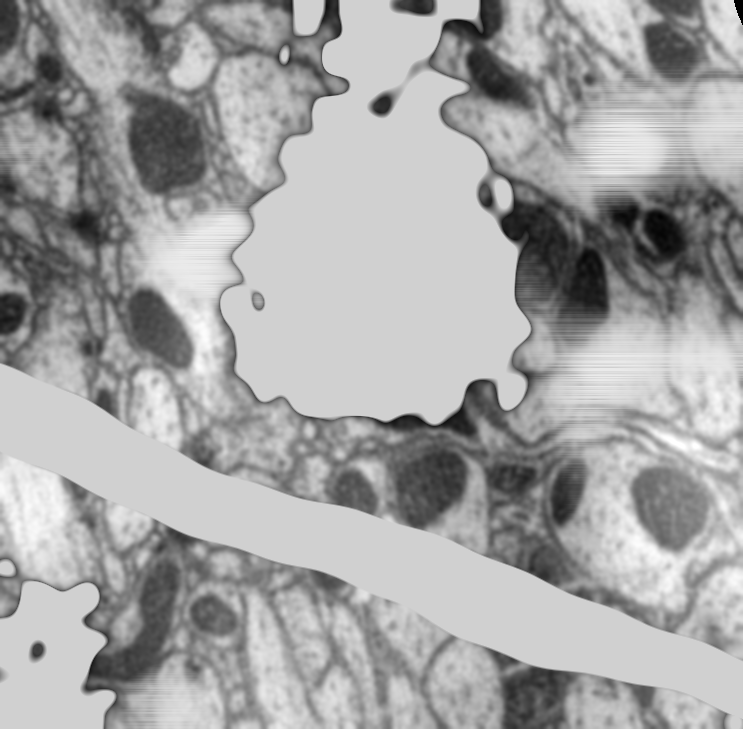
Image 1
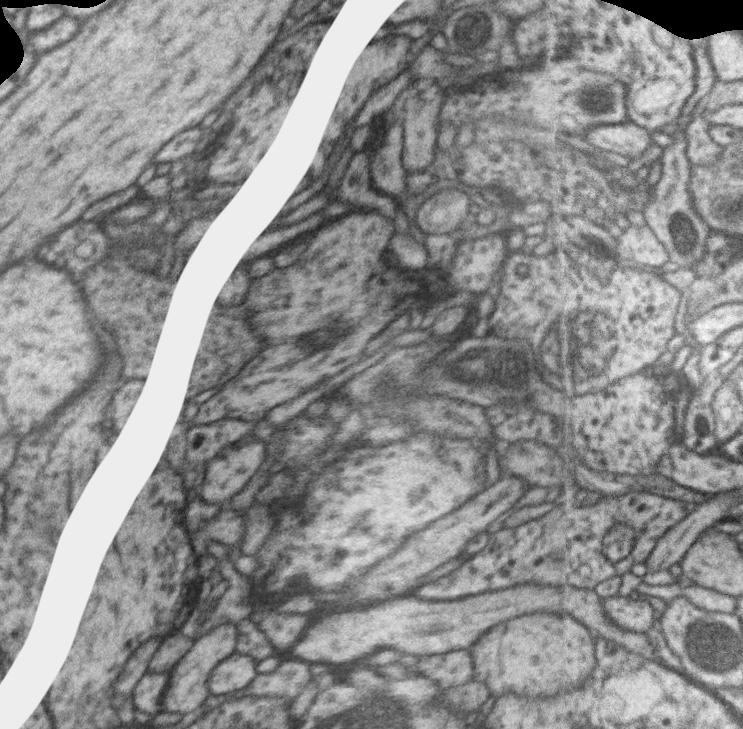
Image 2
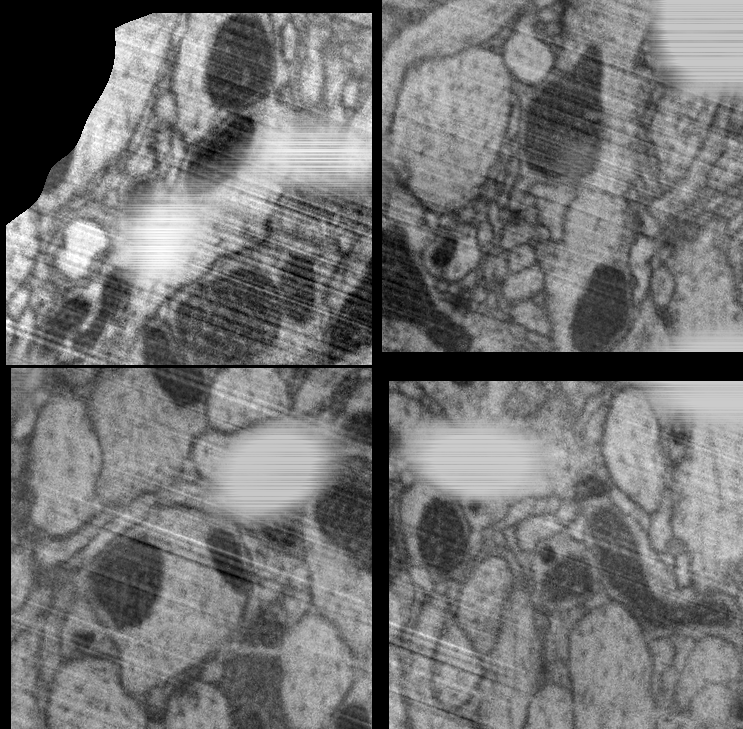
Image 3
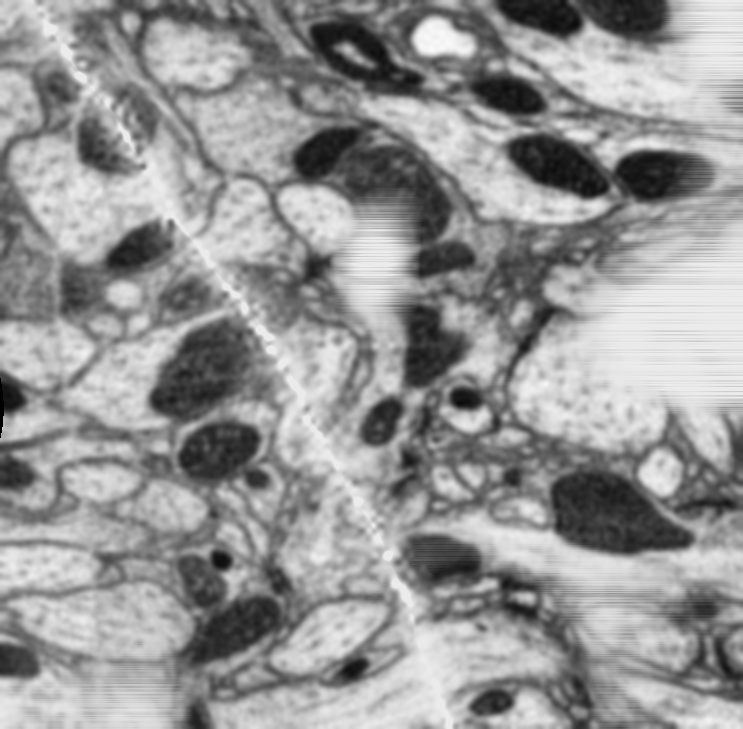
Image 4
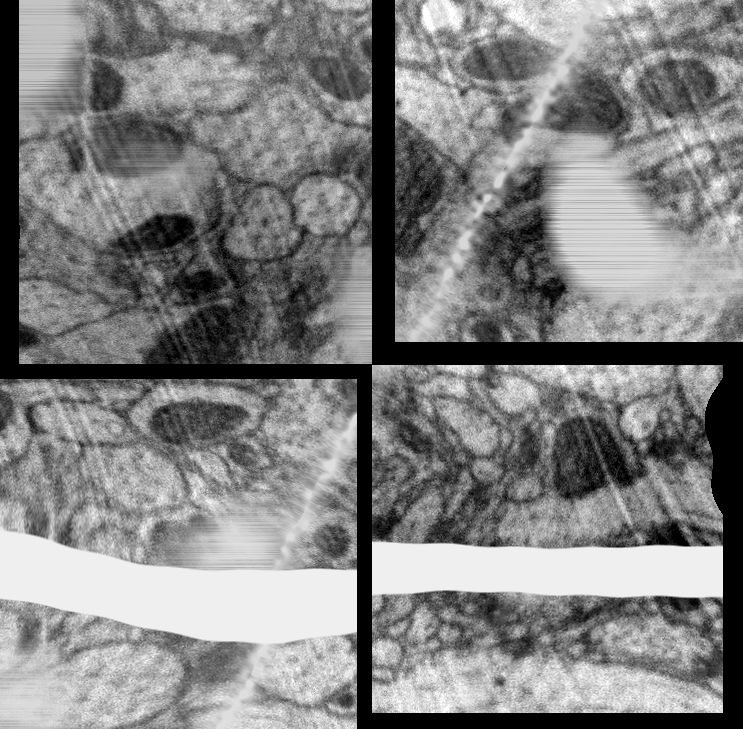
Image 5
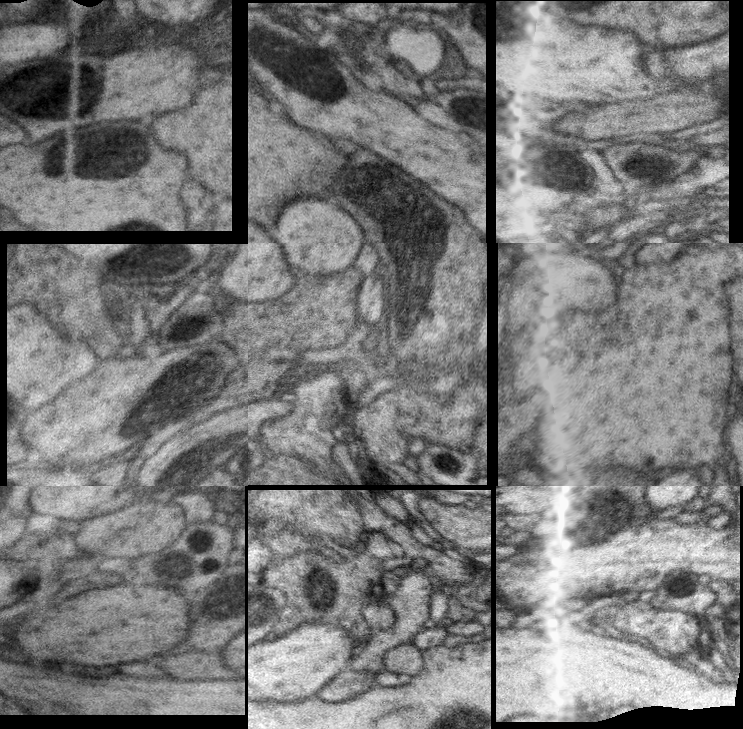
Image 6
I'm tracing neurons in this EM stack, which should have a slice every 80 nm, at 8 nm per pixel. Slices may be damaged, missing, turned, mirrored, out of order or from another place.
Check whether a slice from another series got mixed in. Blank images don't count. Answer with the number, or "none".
2

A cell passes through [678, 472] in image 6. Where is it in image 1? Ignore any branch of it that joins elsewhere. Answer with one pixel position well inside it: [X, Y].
[191, 68]

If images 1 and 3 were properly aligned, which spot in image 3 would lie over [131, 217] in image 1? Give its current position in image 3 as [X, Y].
[610, 194]

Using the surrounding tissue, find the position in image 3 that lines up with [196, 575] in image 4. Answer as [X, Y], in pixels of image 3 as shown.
[562, 587]

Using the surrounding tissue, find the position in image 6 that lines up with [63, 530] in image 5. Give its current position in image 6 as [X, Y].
[58, 574]

